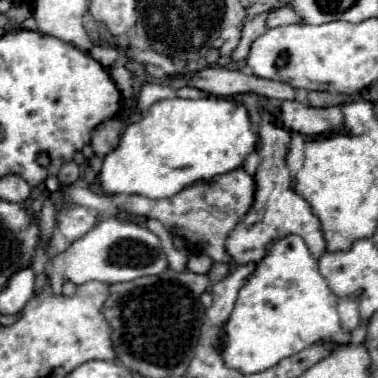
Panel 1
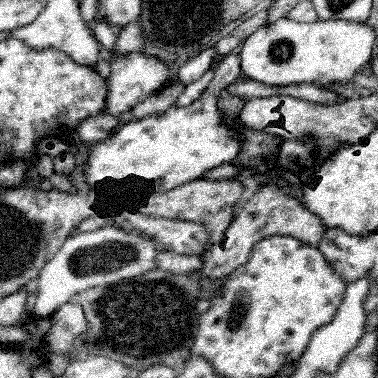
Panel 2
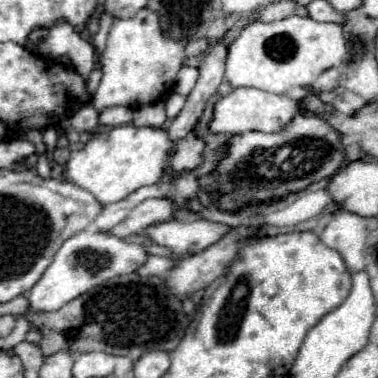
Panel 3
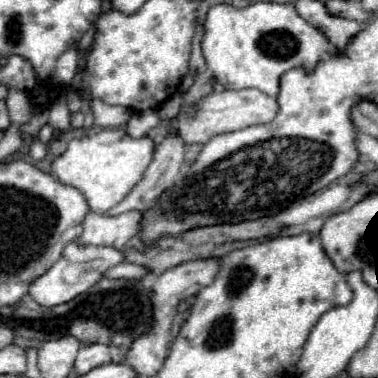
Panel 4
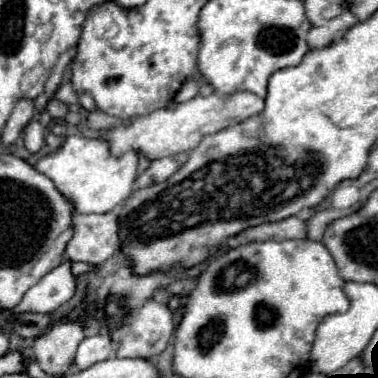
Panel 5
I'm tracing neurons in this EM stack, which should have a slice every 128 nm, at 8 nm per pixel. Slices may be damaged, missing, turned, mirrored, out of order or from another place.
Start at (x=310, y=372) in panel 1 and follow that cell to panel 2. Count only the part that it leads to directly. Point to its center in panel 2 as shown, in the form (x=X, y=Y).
(x=355, y=377)

